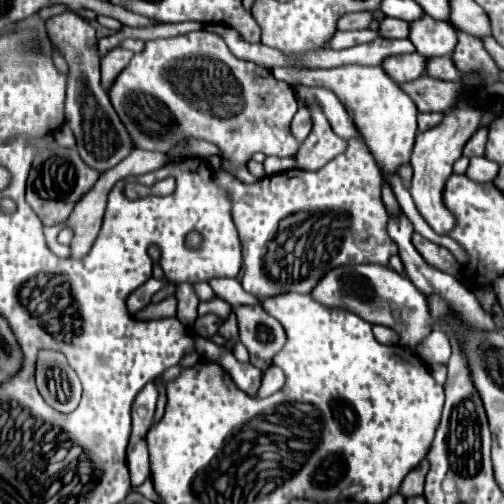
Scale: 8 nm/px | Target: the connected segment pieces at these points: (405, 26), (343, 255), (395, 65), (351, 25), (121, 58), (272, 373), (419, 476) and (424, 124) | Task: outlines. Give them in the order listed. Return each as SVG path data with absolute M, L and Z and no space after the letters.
M383 18L379 24L379 32L385 38L407 38L409 36L409 22L399 18Z
M349 140L345 154L335 156L321 170L287 170L273 176L265 176L255 184L243 184L225 172L215 172L215 182L229 190L233 198L233 220L243 242L243 266L245 274L241 284L247 292L261 300L285 292L309 294L321 276L341 264L387 264L397 254L397 244L389 240L385 232L385 220L389 214L381 200L383 176L365 148L363 140Z
M417 52L391 56L391 60L385 60L385 64L381 64L381 68L385 68L385 72L389 72L389 76L393 76L393 80L397 80L397 84L401 84L401 82L415 80L425 72L425 58Z
M357 12L357 14L345 14L341 16L341 20L337 22L339 30L363 30L367 28L371 22L371 14L369 12Z
M121 46L109 50L103 58L101 58L101 84L105 90L109 90L109 86L113 84L113 80L117 78L117 74L129 64L129 60L133 58L131 50L125 50Z
M271 366L265 372L265 380L263 380L263 384L261 384L259 392L257 392L257 398L265 398L265 396L269 396L273 392L279 392L283 388L283 384L285 384L285 374L281 372L281 368Z
M424 459L417 468L414 468L409 472L409 476L405 476L401 488L399 488L399 494L403 494L405 498L419 496L423 494L425 477L429 471L429 462Z
M419 114L417 116L417 124L419 124L419 130L427 130L427 128L433 128L437 126L439 122L443 120L443 114Z

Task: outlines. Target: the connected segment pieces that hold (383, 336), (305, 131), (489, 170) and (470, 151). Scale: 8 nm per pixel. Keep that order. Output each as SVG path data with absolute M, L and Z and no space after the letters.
M373 326L373 334L381 344L397 344L399 336L387 326Z
M301 106L299 112L297 112L295 118L293 118L293 124L291 124L293 136L295 136L299 142L303 142L303 140L309 136L309 132L311 132L311 124L313 124L313 120L311 120L311 116L309 116L309 108Z
M473 158L469 162L469 168L467 168L465 174L475 182L483 182L485 184L485 182L493 182L497 172L499 172L499 168L497 168L495 162L491 162L487 158Z
M479 128L479 130L469 138L469 142L465 144L463 156L467 156L467 158L483 156L483 152L485 152L485 142L487 142L487 128Z

